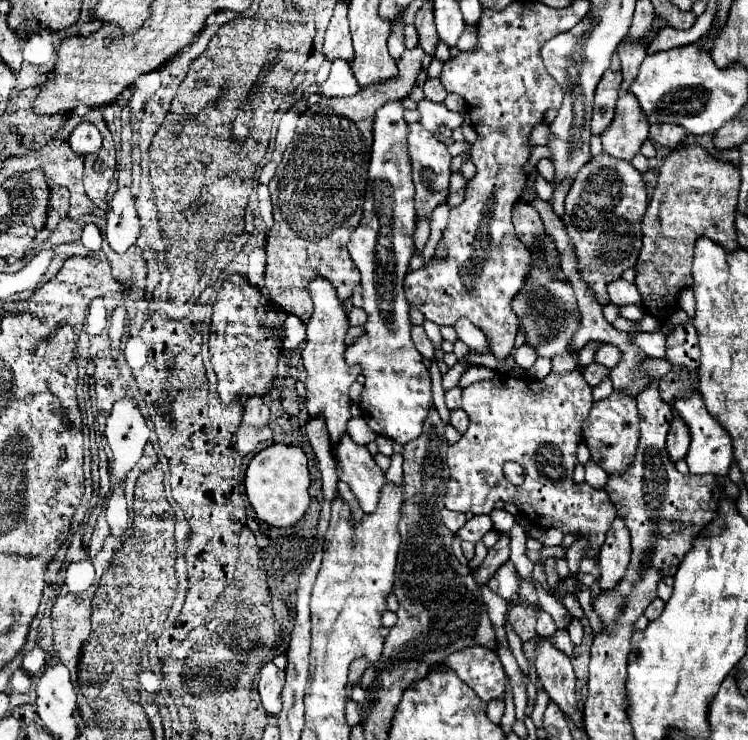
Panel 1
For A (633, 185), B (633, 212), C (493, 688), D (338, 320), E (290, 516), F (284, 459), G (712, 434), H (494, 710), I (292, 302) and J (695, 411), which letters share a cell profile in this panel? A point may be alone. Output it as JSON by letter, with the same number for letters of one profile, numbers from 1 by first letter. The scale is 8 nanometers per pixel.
{"A":1,"B":1,"C":2,"D":3,"E":4,"F":4,"G":5,"H":6,"I":7,"J":5}

